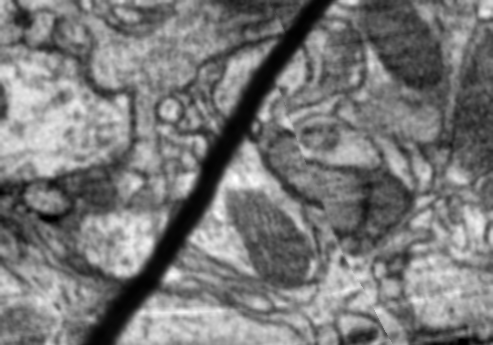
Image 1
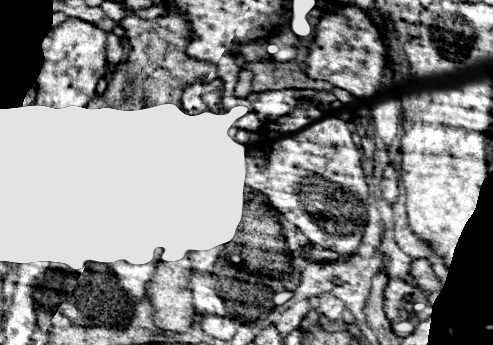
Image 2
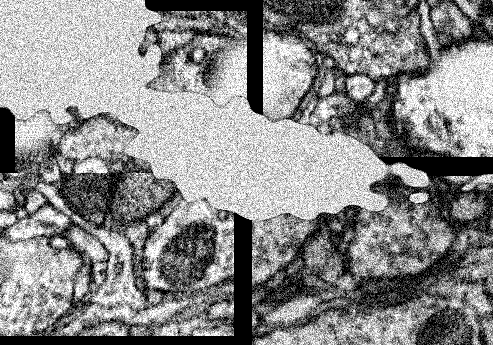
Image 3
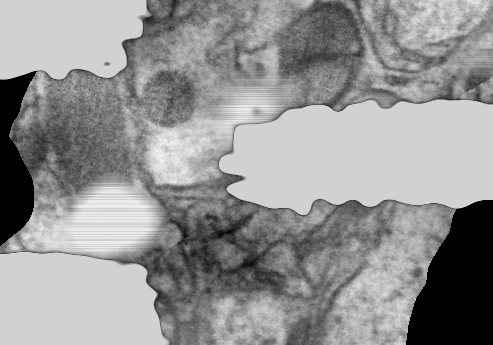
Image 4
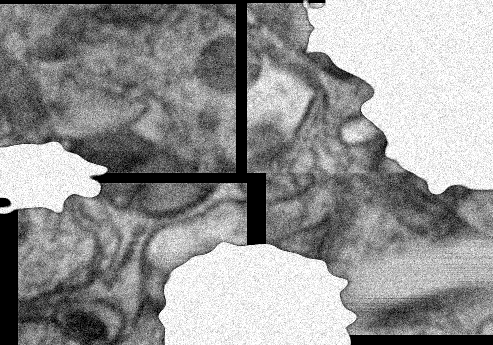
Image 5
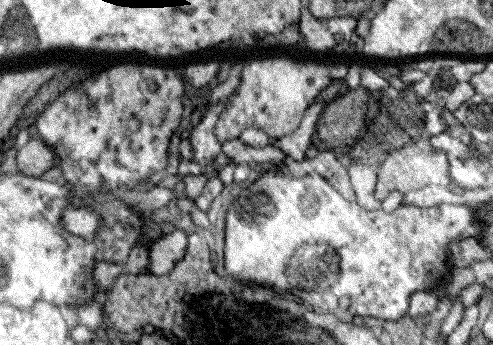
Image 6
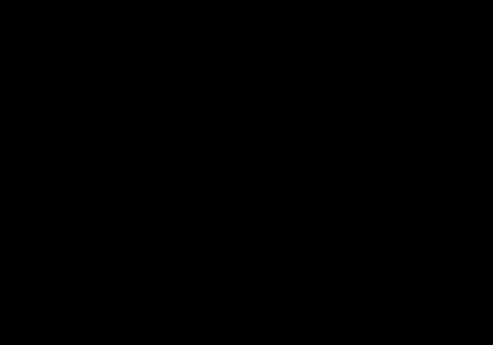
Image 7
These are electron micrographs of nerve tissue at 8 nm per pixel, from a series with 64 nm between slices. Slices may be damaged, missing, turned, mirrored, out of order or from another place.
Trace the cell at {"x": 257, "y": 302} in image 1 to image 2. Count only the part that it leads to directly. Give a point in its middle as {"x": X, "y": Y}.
{"x": 390, "y": 184}

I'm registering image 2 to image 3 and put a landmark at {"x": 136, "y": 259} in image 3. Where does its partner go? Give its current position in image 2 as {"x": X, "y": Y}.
{"x": 327, "y": 260}

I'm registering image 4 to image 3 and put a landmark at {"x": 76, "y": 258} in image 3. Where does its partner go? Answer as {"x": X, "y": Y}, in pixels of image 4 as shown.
{"x": 400, "y": 37}

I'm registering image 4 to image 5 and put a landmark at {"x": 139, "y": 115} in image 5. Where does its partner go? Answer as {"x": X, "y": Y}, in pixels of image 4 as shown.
{"x": 261, "y": 47}

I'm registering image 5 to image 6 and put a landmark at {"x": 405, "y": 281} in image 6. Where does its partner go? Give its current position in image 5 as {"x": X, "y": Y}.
{"x": 145, "y": 19}

